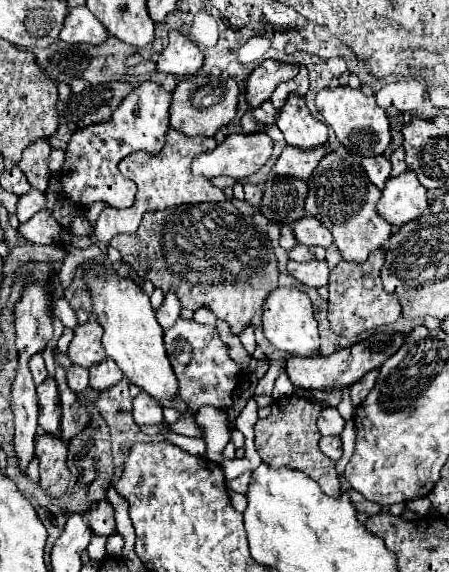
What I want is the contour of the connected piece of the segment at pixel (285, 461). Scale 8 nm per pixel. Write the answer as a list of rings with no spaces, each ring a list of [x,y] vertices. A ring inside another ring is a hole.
[[[295,393],[289,397],[275,399],[271,403],[271,415],[255,423],[255,445],[257,445],[257,453],[261,455],[261,459],[269,463],[271,467],[291,467],[291,469],[303,471],[313,481],[317,481],[319,487],[329,497],[339,497],[341,489],[339,489],[339,479],[335,471],[335,461],[331,461],[319,449],[321,433],[315,425],[319,411],[321,411],[321,405],[317,401],[309,401]]]

